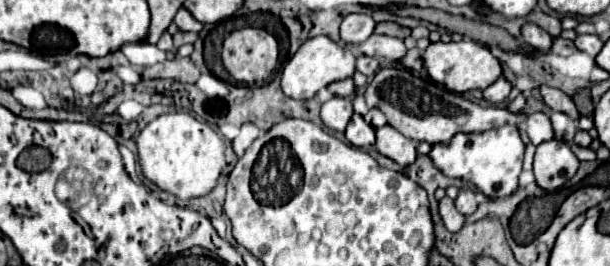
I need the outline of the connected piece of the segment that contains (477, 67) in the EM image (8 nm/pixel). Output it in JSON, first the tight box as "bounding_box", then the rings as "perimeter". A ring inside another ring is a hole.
{"bounding_box":[423,39,503,93],"perimeter":[[[463,39],[459,43],[455,41],[431,43],[423,53],[423,63],[433,81],[443,83],[449,91],[455,91],[455,93],[465,93],[471,89],[487,89],[503,75],[499,59],[485,45],[471,39]]]}

